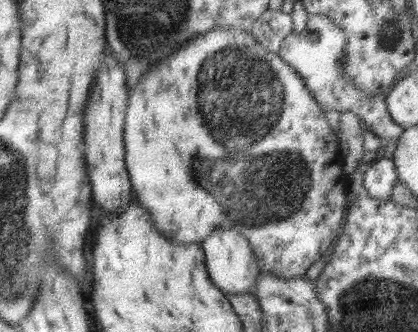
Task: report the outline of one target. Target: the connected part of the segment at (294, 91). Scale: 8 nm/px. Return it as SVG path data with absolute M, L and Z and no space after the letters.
M218 26L196 35L194 39L180 45L170 57L162 59L129 91L128 106L124 122L125 164L133 193L138 202L148 210L158 232L168 235L176 244L202 243L202 240L216 228L234 228L246 237L260 271L274 272L280 278L304 276L332 245L334 237L340 235L349 203L347 193L351 183L348 174L342 170L345 156L338 148L337 133L330 127L325 111L304 86L303 79L277 53L264 50L251 32L242 28Z

